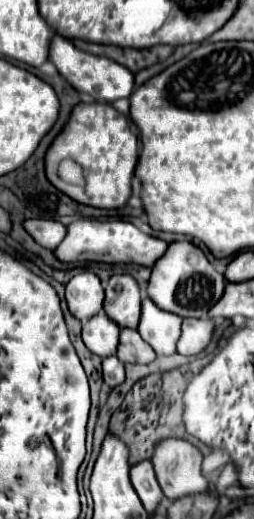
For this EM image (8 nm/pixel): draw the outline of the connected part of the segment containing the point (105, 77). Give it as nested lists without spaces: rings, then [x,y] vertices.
[[[54,35],[50,41],[50,51],[48,51],[48,61],[52,61],[56,65],[56,69],[60,71],[60,75],[64,75],[64,79],[80,93],[88,93],[92,95],[96,101],[106,101],[112,103],[120,97],[130,97],[132,89],[134,89],[134,75],[118,65],[112,59],[106,57],[96,57],[92,53],[80,51],[78,47],[74,47],[74,43],[70,39],[64,39],[60,35]]]

